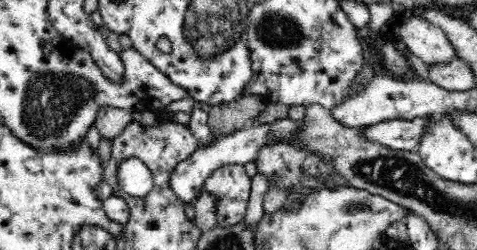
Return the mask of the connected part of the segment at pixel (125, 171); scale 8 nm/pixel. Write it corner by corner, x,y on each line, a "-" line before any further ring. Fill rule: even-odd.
138,158
123,160
118,166
116,187
135,198
143,198
152,189
152,174

